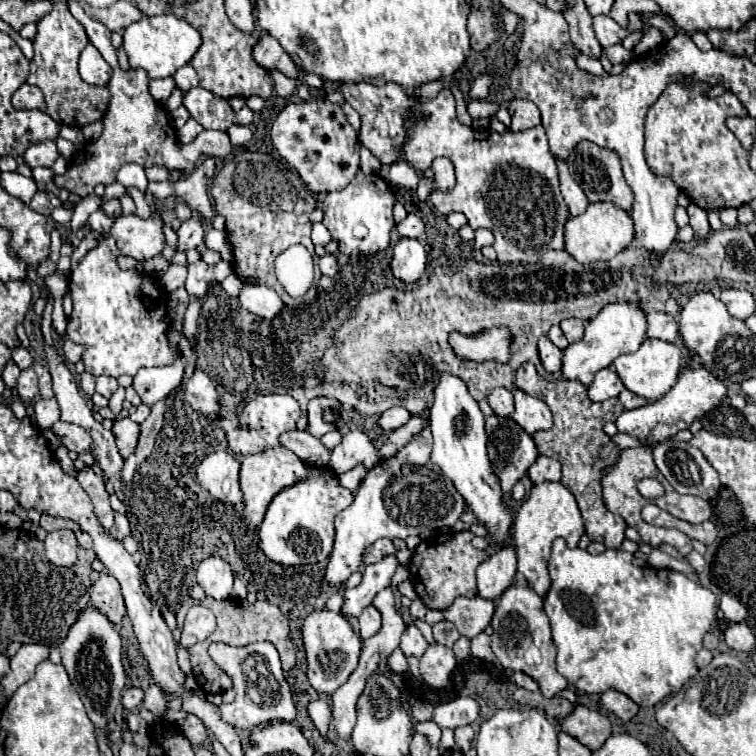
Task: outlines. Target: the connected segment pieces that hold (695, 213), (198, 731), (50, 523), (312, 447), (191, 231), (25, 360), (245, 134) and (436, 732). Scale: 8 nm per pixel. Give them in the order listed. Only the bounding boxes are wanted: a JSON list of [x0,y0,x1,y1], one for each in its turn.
[[687,207,711,237],[183,715,207,745],[39,515,79,533],[281,429,329,467],[177,217,205,251],[13,345,33,369],[229,123,251,145],[415,721,441,747]]

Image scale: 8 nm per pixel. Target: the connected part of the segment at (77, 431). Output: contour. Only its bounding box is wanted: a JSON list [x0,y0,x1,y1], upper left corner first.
[51,421,93,453]

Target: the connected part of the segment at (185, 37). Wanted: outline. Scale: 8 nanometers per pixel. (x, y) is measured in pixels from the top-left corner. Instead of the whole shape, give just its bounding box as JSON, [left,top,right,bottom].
[123,15,201,79]

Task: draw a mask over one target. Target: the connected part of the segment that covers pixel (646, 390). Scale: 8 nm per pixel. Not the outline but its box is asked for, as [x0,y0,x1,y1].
[613,339,683,403]

